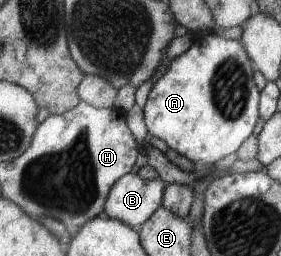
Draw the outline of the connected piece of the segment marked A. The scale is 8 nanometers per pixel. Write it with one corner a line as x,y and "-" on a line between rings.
202,33
193,37
192,45
172,59
165,74
149,92
143,115
151,136
163,139
171,150
190,159
193,163
215,163
227,153
236,152
241,143
253,133
259,119
259,89
253,81
252,58
243,51
241,41
214,33

